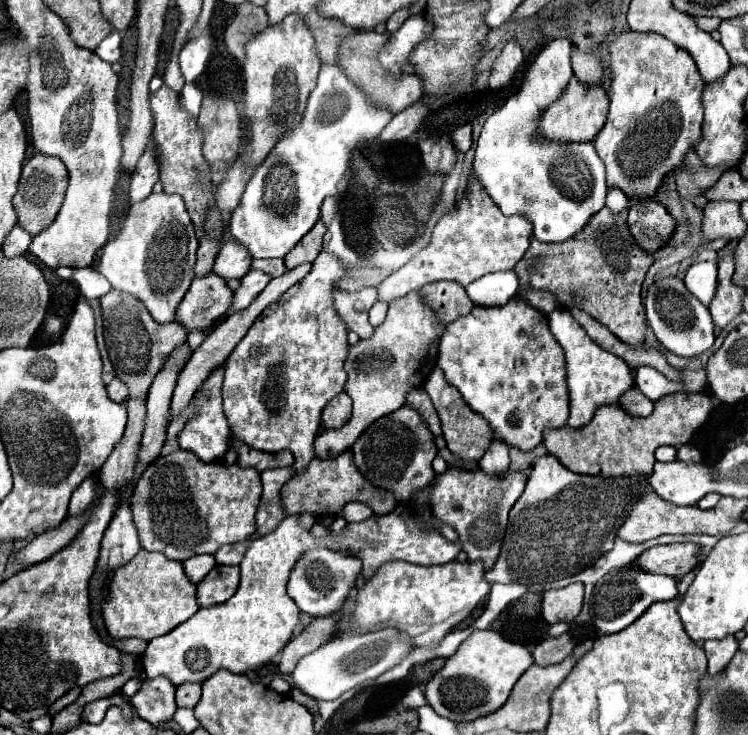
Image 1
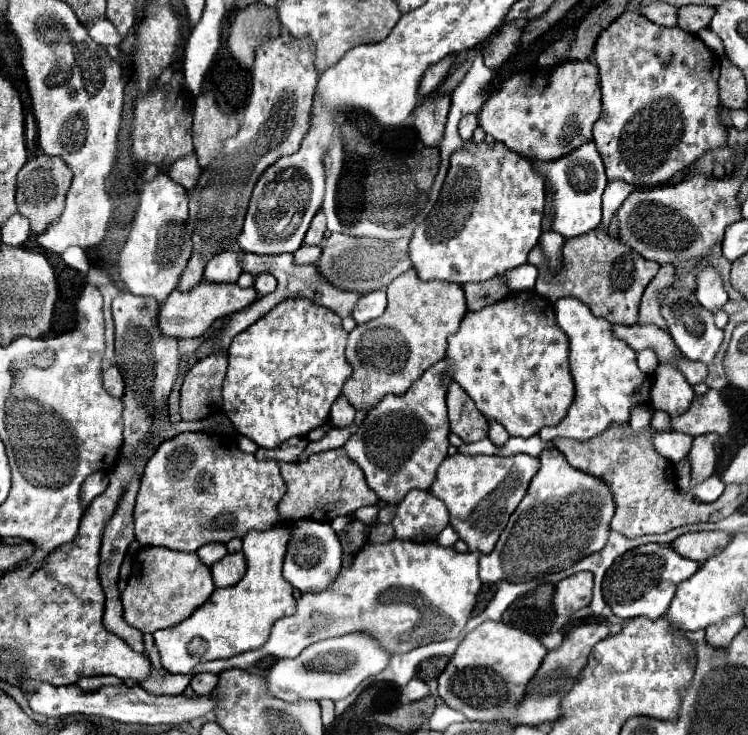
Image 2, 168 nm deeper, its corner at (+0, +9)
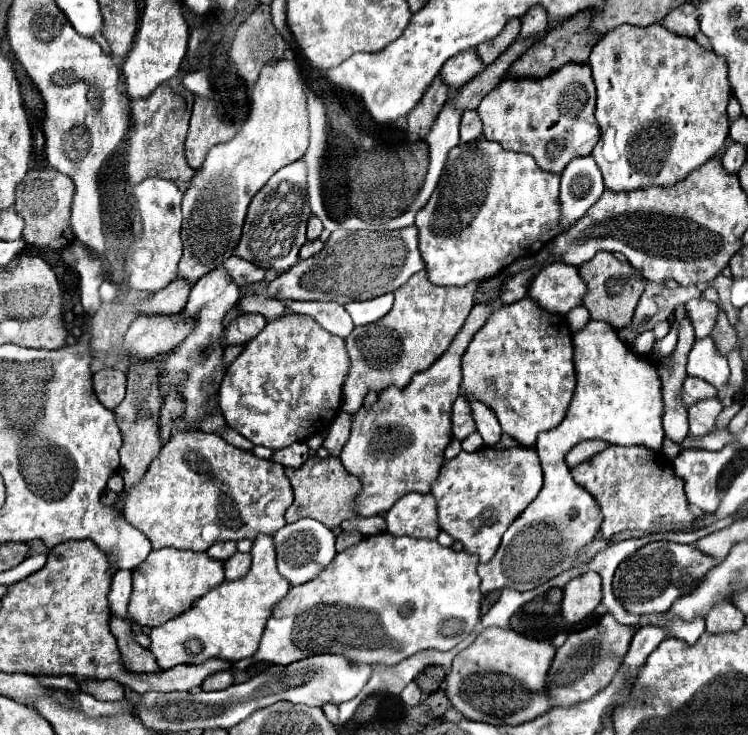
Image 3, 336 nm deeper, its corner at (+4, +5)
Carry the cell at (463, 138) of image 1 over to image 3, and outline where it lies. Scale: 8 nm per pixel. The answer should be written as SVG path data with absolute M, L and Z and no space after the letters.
M473 109L473 111L463 111L463 119L461 119L461 141L463 143L469 143L469 141L475 141L479 139L483 133L483 123L481 123L481 117L479 113Z

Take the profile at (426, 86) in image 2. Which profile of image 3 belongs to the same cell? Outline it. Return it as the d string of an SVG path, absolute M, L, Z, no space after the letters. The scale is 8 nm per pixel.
M467 49L461 51L457 55L453 55L441 69L441 79L445 79L445 83L451 89L459 89L465 83L469 83L473 77L477 77L481 71L485 69L481 57L477 55L477 49Z

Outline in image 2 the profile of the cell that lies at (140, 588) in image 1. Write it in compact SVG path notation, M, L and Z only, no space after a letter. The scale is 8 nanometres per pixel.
M141 547L135 553L135 559L139 559L139 567L133 567L127 587L121 593L121 603L123 619L143 633L155 633L157 629L167 629L181 623L215 591L209 567L205 567L195 553L171 551L163 547Z

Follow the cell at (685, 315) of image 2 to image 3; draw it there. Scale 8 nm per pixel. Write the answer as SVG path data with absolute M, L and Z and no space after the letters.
M705 337L705 339L697 339L691 349L687 373L691 377L705 379L715 389L721 389L729 379L729 365L727 359L721 359L721 355L713 351L713 341Z

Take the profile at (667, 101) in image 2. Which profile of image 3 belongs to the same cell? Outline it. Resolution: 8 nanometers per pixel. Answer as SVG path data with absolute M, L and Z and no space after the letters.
M659 23L649 27L621 25L595 43L589 65L597 85L595 117L601 127L601 139L591 155L609 191L635 191L651 185L669 187L723 149L729 135L727 103L731 99L727 61L697 45L695 39L673 35Z

